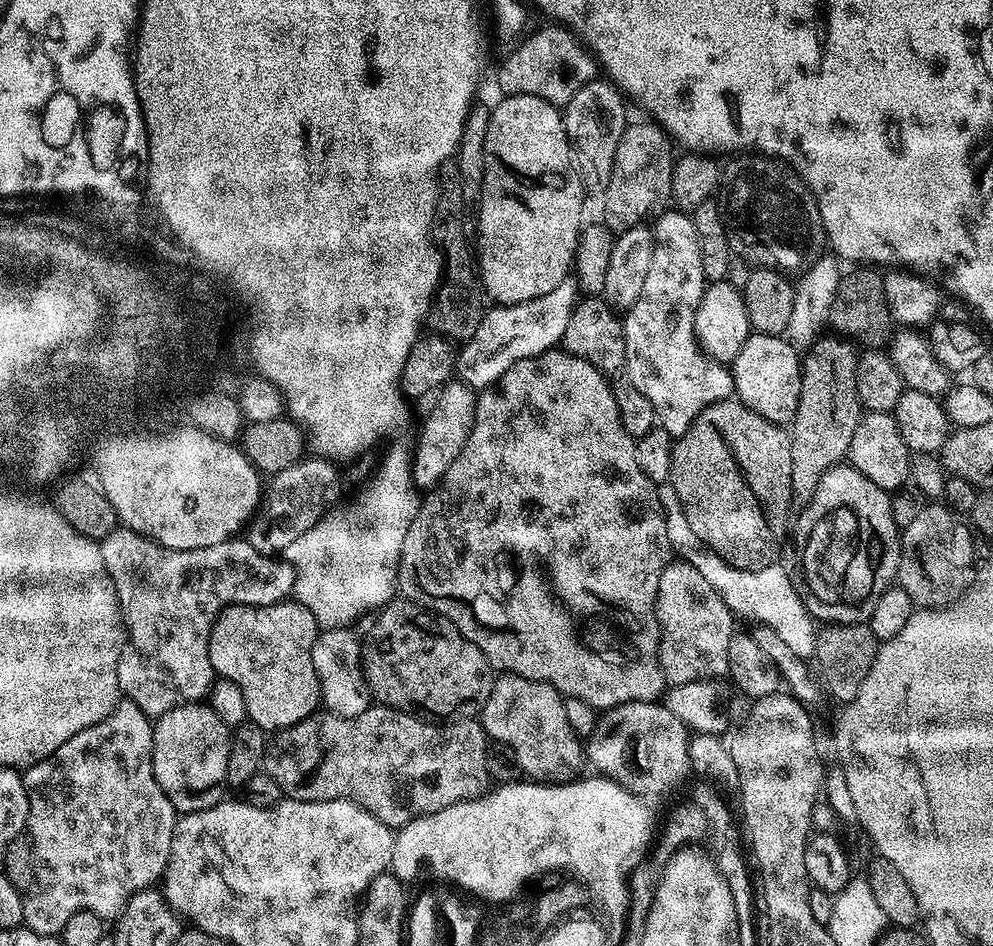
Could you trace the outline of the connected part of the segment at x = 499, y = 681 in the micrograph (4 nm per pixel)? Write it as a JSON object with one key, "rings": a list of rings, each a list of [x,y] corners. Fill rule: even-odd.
{"rings":[[[500,674],[492,681],[490,698],[480,712],[479,721],[495,742],[505,743],[518,754],[525,777],[541,784],[569,784],[586,768],[586,752],[581,737],[566,718],[564,697],[557,688],[540,680]]]}

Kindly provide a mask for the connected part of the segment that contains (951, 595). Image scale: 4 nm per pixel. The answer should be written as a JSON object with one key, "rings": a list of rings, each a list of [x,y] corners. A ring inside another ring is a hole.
{"rings":[[[940,502],[925,503],[922,514],[910,522],[902,530],[900,537],[900,570],[898,573],[899,587],[910,594],[913,605],[920,608],[943,608],[960,599],[974,583],[974,571],[972,567],[976,564],[976,544],[972,541],[974,532],[967,523],[964,524],[959,515],[951,508]]]}

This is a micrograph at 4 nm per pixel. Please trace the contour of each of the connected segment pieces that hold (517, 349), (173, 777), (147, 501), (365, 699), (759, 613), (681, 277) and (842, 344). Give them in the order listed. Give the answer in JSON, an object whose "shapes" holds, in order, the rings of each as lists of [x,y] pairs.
{"shapes":[[[[569,278],[550,290],[550,294],[531,299],[530,302],[487,309],[474,334],[457,353],[457,377],[475,389],[483,390],[495,384],[514,362],[551,351],[563,339],[570,314],[577,303],[578,289],[575,281]]],[[[207,703],[175,704],[166,714],[155,717],[152,725],[154,778],[177,813],[206,810],[225,799],[233,744],[230,730]]],[[[172,427],[176,428],[168,433],[128,432],[125,436],[101,439],[94,448],[98,487],[110,506],[114,506],[116,519],[121,525],[156,540],[162,546],[174,550],[218,546],[218,542],[235,537],[252,511],[257,511],[262,500],[261,473],[235,443],[214,438],[200,428]]],[[[347,627],[324,628],[312,647],[314,670],[320,683],[320,698],[323,707],[335,716],[354,718],[370,707],[368,679],[362,667],[362,644]]],[[[664,482],[659,485],[658,491],[673,553],[690,566],[694,566],[694,570],[698,570],[698,574],[702,574],[702,578],[706,578],[706,582],[714,586],[714,590],[727,602],[733,613],[744,611],[749,614],[751,621],[772,627],[786,641],[786,646],[794,650],[794,654],[805,658],[815,657],[818,624],[808,611],[801,593],[796,593],[787,570],[780,568],[779,563],[758,570],[742,570],[727,564],[713,548],[708,548],[706,542],[702,542],[702,538],[698,538],[698,534],[694,534],[690,522],[686,522],[682,502],[678,502],[674,486],[670,482]]],[[[665,210],[655,217],[654,258],[650,258],[650,270],[642,285],[642,294],[634,306],[623,313],[624,341],[626,342],[626,375],[646,398],[656,407],[659,427],[665,428],[672,438],[686,434],[686,430],[698,418],[706,406],[733,395],[731,371],[725,365],[711,360],[696,343],[696,311],[702,302],[706,287],[702,270],[702,250],[698,242],[698,230],[691,215],[679,210]]],[[[832,339],[836,340],[817,340],[807,349],[802,360],[798,410],[790,425],[790,486],[792,512],[796,514],[803,512],[810,498],[814,498],[814,490],[818,490],[818,482],[822,482],[822,474],[847,457],[850,438],[854,438],[854,430],[858,430],[862,415],[856,385],[857,349],[843,339]]]]}

